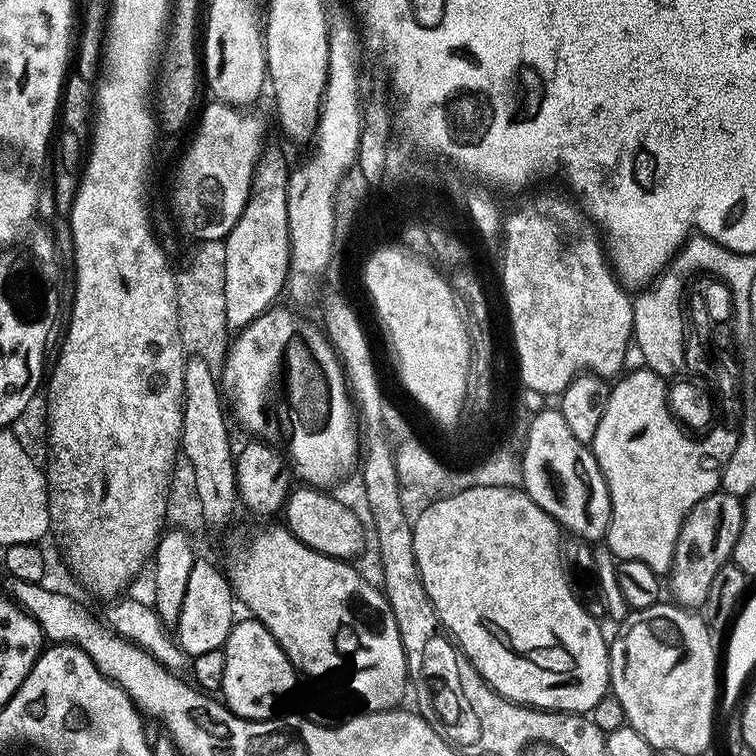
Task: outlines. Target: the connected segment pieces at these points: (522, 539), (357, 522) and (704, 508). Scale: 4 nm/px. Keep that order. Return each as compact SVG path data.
M476 486L470 489L462 489L453 491L451 494L441 495L441 500L436 500L433 504L428 504L420 513L417 514L416 520L411 521L411 530L413 536L414 558L418 562L418 570L422 574L422 586L426 586L426 594L430 594L430 602L434 602L434 610L440 616L441 625L450 633L453 641L458 647L464 651L464 657L473 664L478 670L478 674L484 679L489 686L494 689L500 696L505 696L507 700L512 700L516 704L526 704L529 708L543 708L546 712L574 712L577 714L591 713L591 708L596 708L607 697L610 692L610 681L608 678L608 645L609 641L604 640L604 632L600 629L601 621L597 617L588 613L587 607L582 603L581 597L574 591L573 585L570 583L569 577L566 575L565 565L561 559L562 532L555 520L550 514L546 514L546 510L542 510L528 496L528 493L520 488L503 488L502 486Z
M299 485L289 493L284 507L285 525L296 538L319 553L345 562L355 559L364 550L367 531L361 520L343 500L328 495L323 489L311 485Z
M717 490L702 498L702 502L698 502L694 510L686 514L682 530L678 534L678 542L674 546L672 570L667 577L668 584L672 587L671 599L675 603L696 610L706 602L706 594L709 593L714 574L731 561L743 521L744 500L723 490Z

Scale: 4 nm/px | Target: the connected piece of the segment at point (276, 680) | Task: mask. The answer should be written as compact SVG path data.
M240 618L233 623L228 641L224 643L226 674L220 692L223 703L236 716L247 720L271 720L281 711L280 703L295 690L298 672L282 646L278 646L274 634L270 634L260 620L247 619Z

